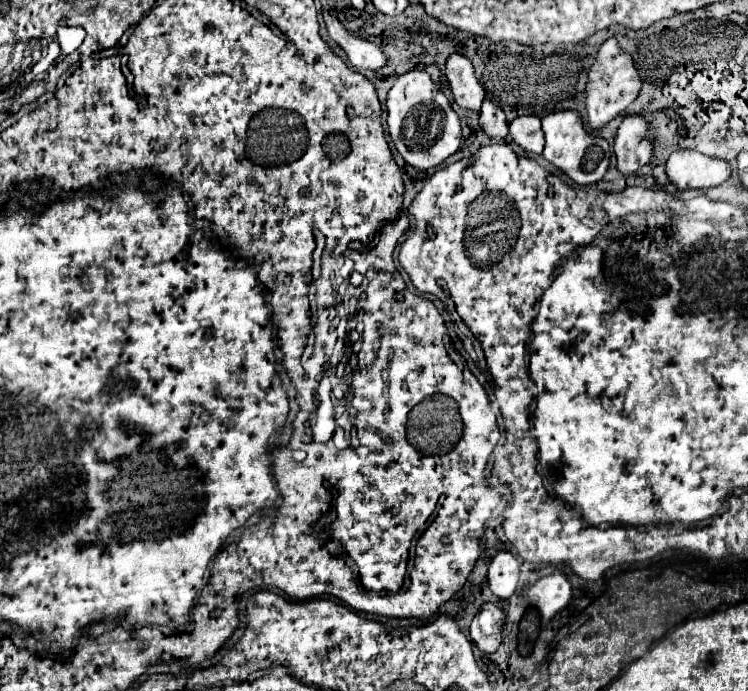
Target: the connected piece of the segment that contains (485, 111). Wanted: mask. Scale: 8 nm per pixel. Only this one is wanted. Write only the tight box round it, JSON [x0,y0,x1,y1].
[480,100,508,138]

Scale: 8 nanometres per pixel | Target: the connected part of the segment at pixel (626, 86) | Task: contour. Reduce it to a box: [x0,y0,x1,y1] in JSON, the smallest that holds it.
[586,38,642,128]

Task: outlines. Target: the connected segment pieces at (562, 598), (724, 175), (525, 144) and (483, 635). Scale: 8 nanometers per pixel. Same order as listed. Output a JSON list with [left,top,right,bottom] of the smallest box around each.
[[528,572,572,620],[666,150,730,190],[510,116,544,154],[470,604,504,654]]

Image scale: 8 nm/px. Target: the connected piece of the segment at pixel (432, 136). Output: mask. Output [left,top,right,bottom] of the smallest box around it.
[386,70,462,170]

